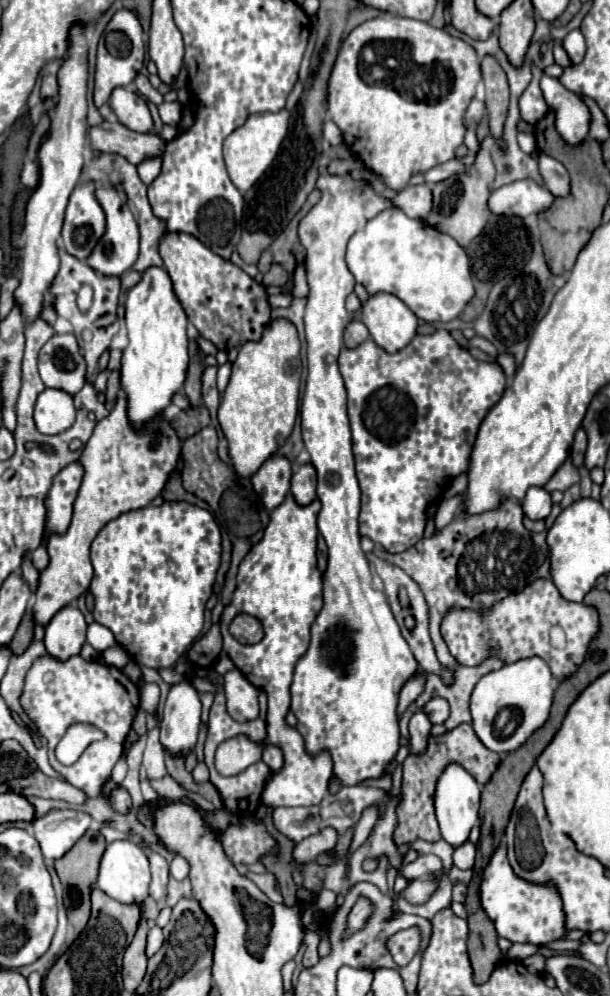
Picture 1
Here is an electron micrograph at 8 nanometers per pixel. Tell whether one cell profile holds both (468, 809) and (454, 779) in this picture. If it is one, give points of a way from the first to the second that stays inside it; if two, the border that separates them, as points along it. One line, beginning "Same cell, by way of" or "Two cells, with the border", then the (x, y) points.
Same cell, by way of (462, 794)

